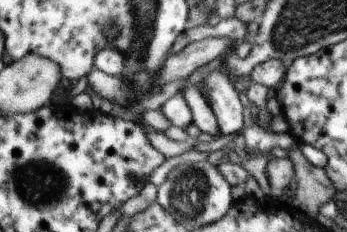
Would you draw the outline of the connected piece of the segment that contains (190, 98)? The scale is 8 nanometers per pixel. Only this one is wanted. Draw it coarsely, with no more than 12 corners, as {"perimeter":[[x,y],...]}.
{"perimeter":[[199,85],[180,94],[189,106],[192,124],[212,138],[220,133]]}

